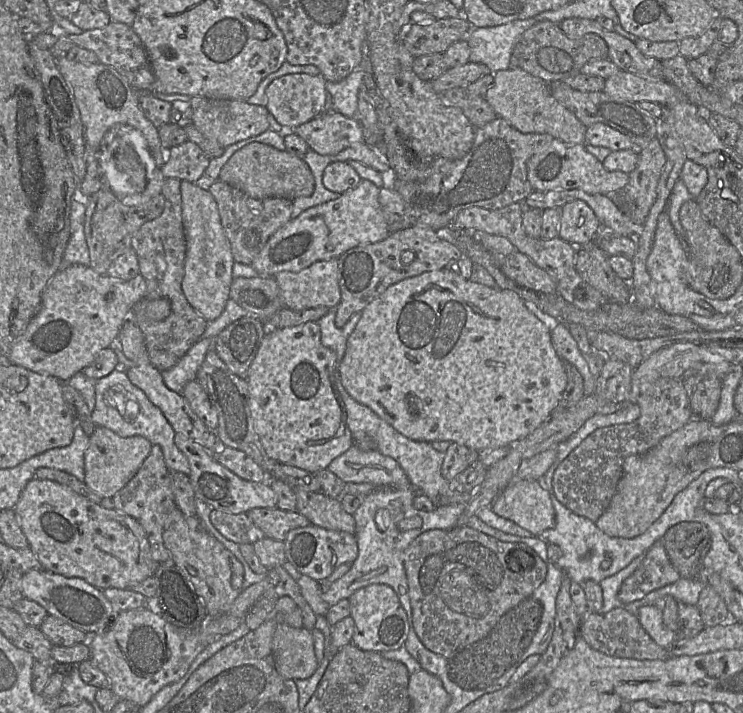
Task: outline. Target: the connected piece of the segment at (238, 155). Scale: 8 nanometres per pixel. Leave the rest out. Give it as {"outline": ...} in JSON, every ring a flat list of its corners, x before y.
{"outline":[[251,143,235,152,221,169,219,180,255,199,282,197,294,201,314,192,314,176,305,161,263,143]]}

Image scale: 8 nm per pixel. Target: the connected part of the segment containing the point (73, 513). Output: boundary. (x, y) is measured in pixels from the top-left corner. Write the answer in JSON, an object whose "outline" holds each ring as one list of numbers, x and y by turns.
{"outline":[[34,477,22,491,14,510,40,568,48,572,82,578,103,591,130,588,153,576,160,564,152,558,147,534,135,518,115,508,106,509,56,481]]}

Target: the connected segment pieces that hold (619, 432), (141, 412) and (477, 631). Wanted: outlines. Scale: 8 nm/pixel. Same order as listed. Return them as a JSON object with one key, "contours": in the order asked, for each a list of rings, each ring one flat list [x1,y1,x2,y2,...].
{"contours":[[[682,378,658,379,639,396,636,404,640,408,638,419,628,424,597,429,560,463,554,473,552,486,557,500,576,515,594,523,607,509,616,492,624,460,648,452,693,417]],[[115,369,109,375,96,380,96,405,91,414,92,433,96,427,106,427,121,437,142,436,152,445,162,448,165,463,171,472,190,473,186,455,175,444,174,428,163,412,155,406,146,394,132,384,126,371]],[[468,526,423,532,404,551,403,564,415,633,428,650,446,659,486,638,507,612,531,597,547,573,544,561,526,544,501,542]]]}

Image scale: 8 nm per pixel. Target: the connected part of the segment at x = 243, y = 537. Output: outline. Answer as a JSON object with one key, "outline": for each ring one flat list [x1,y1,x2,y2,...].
{"outline":[[213,509,210,519,223,536,237,544,254,544,266,537,264,532,249,518,247,512,232,514]]}

